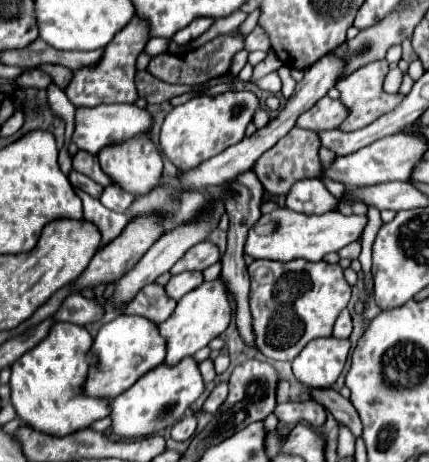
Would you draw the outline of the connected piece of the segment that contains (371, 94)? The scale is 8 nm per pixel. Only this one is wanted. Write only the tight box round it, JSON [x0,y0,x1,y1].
[337,60,405,132]

